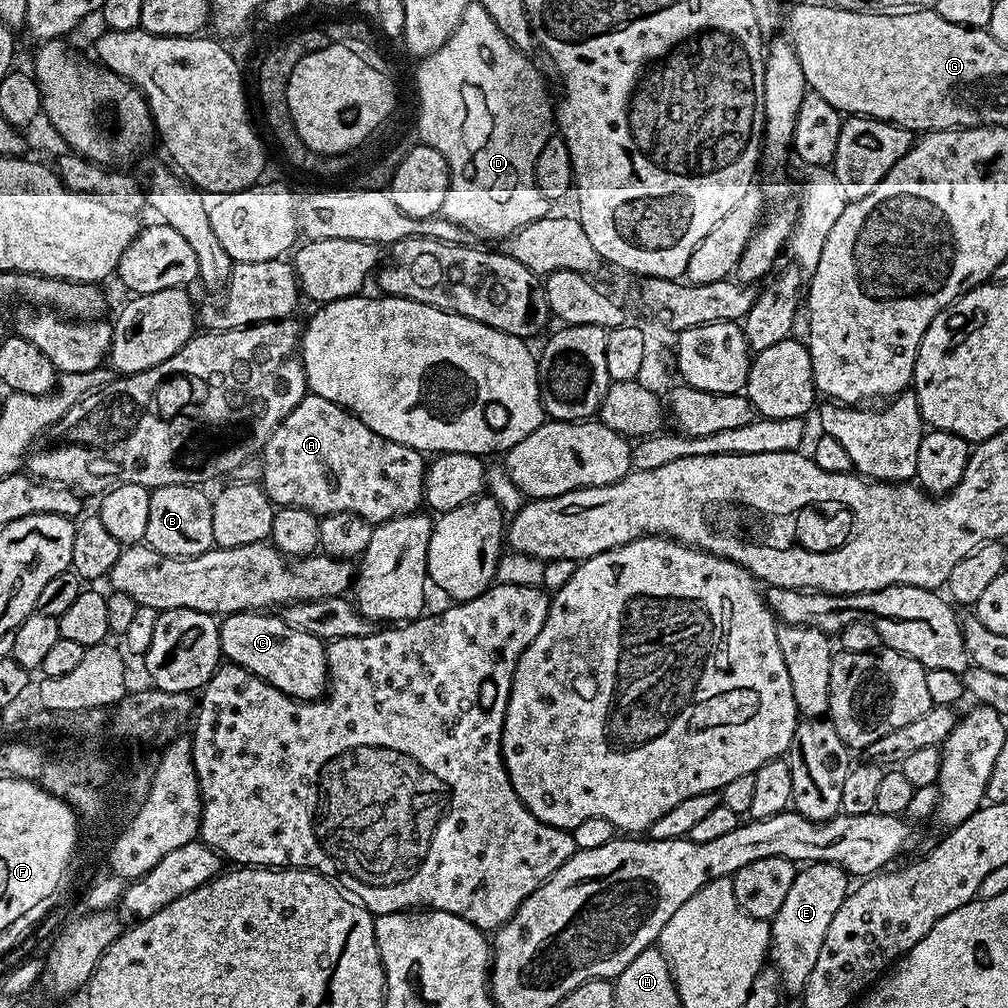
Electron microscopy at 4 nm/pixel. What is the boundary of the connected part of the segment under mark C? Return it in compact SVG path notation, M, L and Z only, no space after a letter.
M256 610L251 614L233 614L223 617L220 624L220 647L223 655L230 658L231 663L240 664L246 670L255 672L267 684L274 685L282 694L292 696L296 700L319 700L328 690L328 649L325 641L314 634L306 634L306 630L291 628L284 621L283 615L270 615L267 611Z

